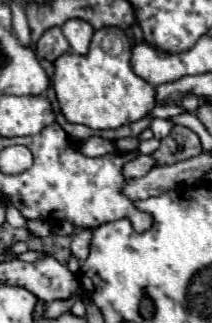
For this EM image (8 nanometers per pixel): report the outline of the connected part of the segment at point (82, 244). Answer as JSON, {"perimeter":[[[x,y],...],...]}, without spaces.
{"perimeter":[[[79,230],[75,232],[73,236],[73,242],[71,242],[71,254],[79,260],[85,260],[89,256],[89,244],[91,244],[91,230]]]}

